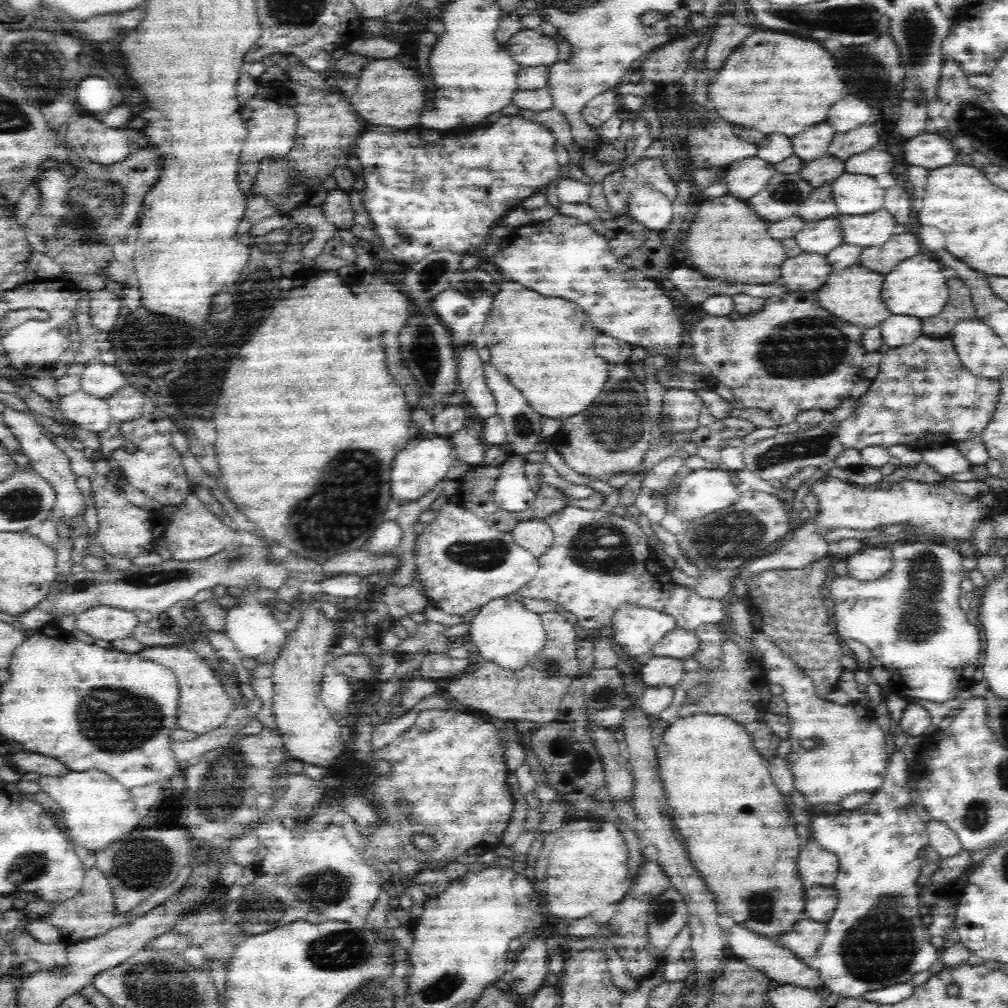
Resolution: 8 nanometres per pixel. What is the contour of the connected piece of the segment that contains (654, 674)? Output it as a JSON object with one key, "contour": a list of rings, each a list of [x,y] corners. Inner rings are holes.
{"contour":[[[654,656],[638,672],[638,681],[648,687],[678,685],[684,677],[682,660],[672,657]]]}

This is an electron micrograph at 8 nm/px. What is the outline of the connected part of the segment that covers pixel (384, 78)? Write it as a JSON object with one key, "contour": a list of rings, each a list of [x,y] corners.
{"contour":[[[374,60],[360,74],[358,90],[349,97],[349,102],[357,114],[374,126],[390,126],[396,130],[412,128],[420,122],[424,110],[422,84],[414,70],[404,68],[396,60]]]}

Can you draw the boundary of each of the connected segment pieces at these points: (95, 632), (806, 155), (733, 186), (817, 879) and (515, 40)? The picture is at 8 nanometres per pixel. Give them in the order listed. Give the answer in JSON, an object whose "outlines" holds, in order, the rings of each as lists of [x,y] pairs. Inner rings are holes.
{"outlines":[[[[111,606],[92,607],[76,618],[76,628],[92,636],[94,640],[108,644],[130,637],[139,623],[133,611]]],[[[820,122],[818,126],[808,128],[806,132],[792,138],[794,154],[802,160],[816,160],[828,154],[828,146],[834,138],[836,130],[828,122]]],[[[743,158],[726,166],[723,182],[727,185],[727,194],[746,200],[764,190],[772,174],[774,166],[769,162],[761,158]]],[[[812,836],[806,848],[798,858],[798,872],[804,882],[804,890],[808,886],[833,887],[839,871],[839,860],[835,854],[820,848]]],[[[522,29],[504,45],[521,68],[552,67],[558,61],[558,45],[542,31]]]]}

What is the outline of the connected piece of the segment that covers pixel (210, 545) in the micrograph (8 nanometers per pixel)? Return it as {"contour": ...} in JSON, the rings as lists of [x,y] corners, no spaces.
{"contour":[[[192,492],[178,506],[173,517],[167,521],[163,537],[168,542],[171,558],[177,561],[208,558],[217,552],[227,550],[232,545],[242,545],[239,530],[224,525],[208,507]]]}

